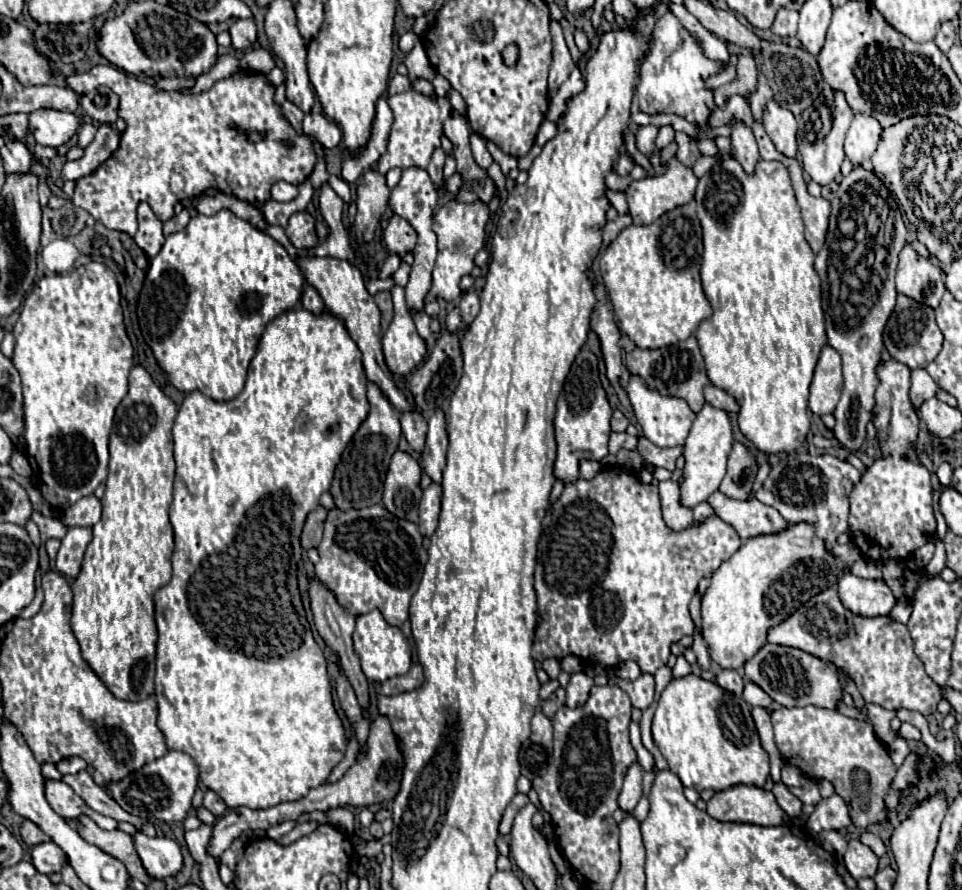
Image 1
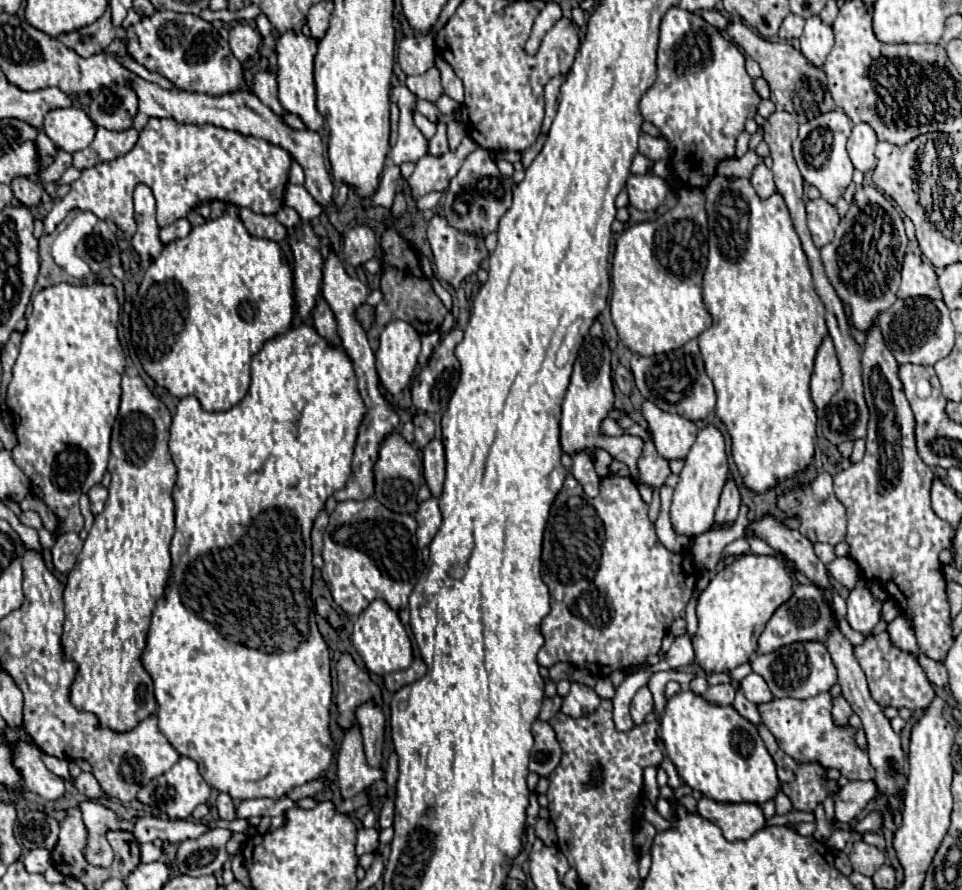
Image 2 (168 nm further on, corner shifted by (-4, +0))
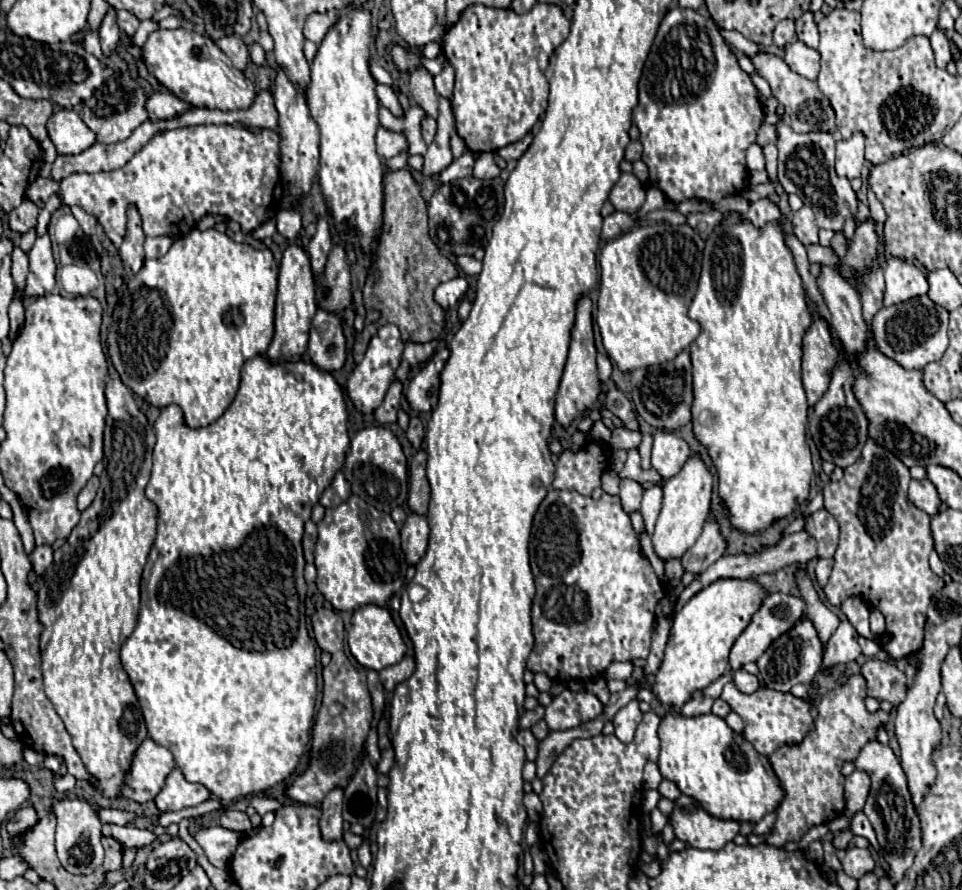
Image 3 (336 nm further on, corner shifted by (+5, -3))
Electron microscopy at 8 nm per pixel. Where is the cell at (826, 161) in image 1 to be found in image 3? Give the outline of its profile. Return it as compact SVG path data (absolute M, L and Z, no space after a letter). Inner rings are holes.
M782 120L776 122L778 126L778 180L786 192L794 192L802 198L806 206L810 206L816 214L816 224L826 230L842 232L842 226L848 216L856 212L856 194L848 182L848 178L840 178L834 170L834 150L836 140L834 134L828 132L808 132L798 134L788 128Z

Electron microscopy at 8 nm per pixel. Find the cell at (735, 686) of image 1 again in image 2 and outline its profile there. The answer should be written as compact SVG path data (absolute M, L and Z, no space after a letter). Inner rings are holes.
M727 683L727 685L715 685L715 687L709 687L707 693L705 693L705 699L713 705L731 705L733 703L733 695L735 695L735 689Z

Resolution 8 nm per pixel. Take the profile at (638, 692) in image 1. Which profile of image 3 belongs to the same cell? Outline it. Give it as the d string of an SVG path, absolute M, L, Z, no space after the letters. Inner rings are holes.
M634 698L632 702L628 702L628 706L620 708L616 718L612 720L614 722L614 728L616 728L616 736L622 740L622 742L632 742L634 738L634 732L636 732L636 726L640 724L640 718L642 718L642 712L638 708L638 700Z

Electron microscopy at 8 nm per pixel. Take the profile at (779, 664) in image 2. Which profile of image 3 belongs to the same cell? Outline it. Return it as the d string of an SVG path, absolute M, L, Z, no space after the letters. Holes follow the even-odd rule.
M802 618L798 628L792 628L790 632L786 632L778 640L774 640L770 644L770 648L758 658L756 664L758 664L764 684L768 688L778 690L778 692L788 692L796 684L814 682L814 678L818 676L820 666L822 666L822 654L824 652L822 652L822 646L820 646L820 640L818 640L818 634L814 630L812 622L808 618Z

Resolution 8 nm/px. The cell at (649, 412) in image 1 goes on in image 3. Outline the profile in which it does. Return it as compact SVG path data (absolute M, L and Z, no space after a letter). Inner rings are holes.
M658 430L652 444L652 466L662 474L664 480L672 478L690 456L688 444L674 432Z

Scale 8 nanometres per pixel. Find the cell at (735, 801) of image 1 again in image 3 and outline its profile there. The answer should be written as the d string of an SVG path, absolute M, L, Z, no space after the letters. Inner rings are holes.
M680 796L670 814L674 834L698 850L722 850L738 832L740 822L710 816L690 796Z

